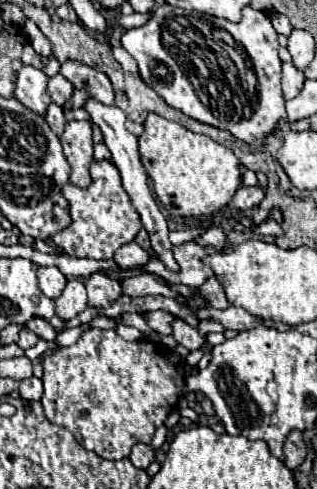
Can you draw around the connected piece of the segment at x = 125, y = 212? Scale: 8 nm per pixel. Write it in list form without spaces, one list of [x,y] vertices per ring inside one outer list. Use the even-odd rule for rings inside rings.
[[[93,160],[91,164],[91,186],[89,188],[77,188],[73,184],[67,184],[63,188],[65,198],[71,204],[71,226],[55,234],[53,242],[59,246],[65,254],[75,258],[93,258],[93,260],[111,260],[117,248],[121,248],[127,242],[133,242],[135,234],[141,230],[141,220],[135,208],[129,202],[127,192],[121,186],[119,170],[109,160]]]

